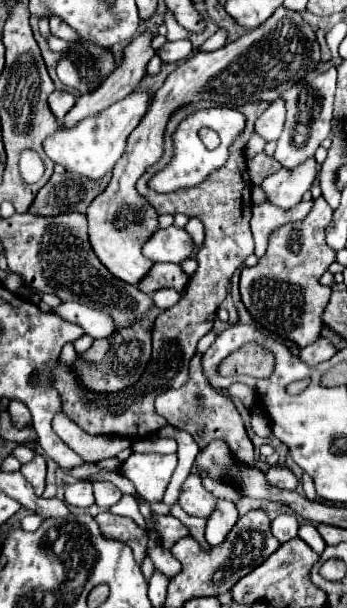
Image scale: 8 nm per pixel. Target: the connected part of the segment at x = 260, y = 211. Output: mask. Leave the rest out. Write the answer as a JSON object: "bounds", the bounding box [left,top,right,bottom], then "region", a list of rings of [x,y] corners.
{"bounds":[250,201,312,257],"region":[[[300,201],[300,203],[294,205],[292,209],[282,209],[282,207],[276,207],[276,205],[272,205],[272,203],[264,203],[264,205],[254,207],[254,215],[252,215],[252,221],[250,221],[252,235],[254,235],[254,241],[256,241],[256,251],[254,251],[254,255],[256,255],[256,257],[262,257],[262,255],[264,255],[266,245],[268,245],[268,235],[270,235],[270,231],[278,229],[278,227],[284,225],[284,223],[304,219],[302,215],[308,213],[310,207],[312,207],[312,201],[308,201],[308,203]]]}

